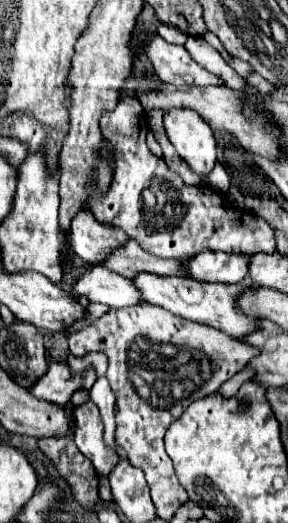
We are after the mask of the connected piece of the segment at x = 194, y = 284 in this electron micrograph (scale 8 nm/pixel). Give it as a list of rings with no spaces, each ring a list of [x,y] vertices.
[[[142,273],[142,275],[132,277],[132,283],[138,287],[144,301],[148,301],[152,305],[160,305],[178,317],[184,317],[184,319],[190,319],[190,321],[196,321],[202,325],[210,325],[230,337],[240,339],[240,337],[252,333],[254,329],[258,329],[256,319],[250,319],[236,309],[236,297],[244,289],[258,287],[250,277],[244,277],[236,285],[224,285],[224,283],[200,283],[190,277],[176,277],[176,275],[162,277],[162,275]]]

